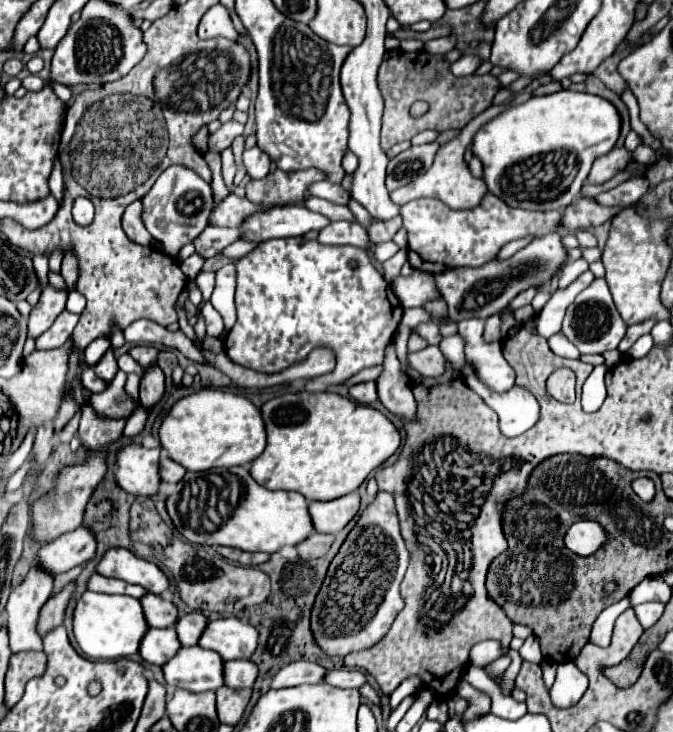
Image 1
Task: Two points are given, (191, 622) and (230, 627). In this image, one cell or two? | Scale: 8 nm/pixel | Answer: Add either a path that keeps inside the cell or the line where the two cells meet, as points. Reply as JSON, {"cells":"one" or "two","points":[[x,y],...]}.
{"cells":"two","points":[[198,644],[199,638],[202,637],[202,633],[204,633],[204,631],[206,630],[206,627],[208,626],[210,620]]}

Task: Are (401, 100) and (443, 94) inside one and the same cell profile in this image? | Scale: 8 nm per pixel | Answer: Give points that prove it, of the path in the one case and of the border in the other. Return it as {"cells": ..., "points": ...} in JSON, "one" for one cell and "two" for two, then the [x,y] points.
{"cells":"one","points":[[438,94]]}

